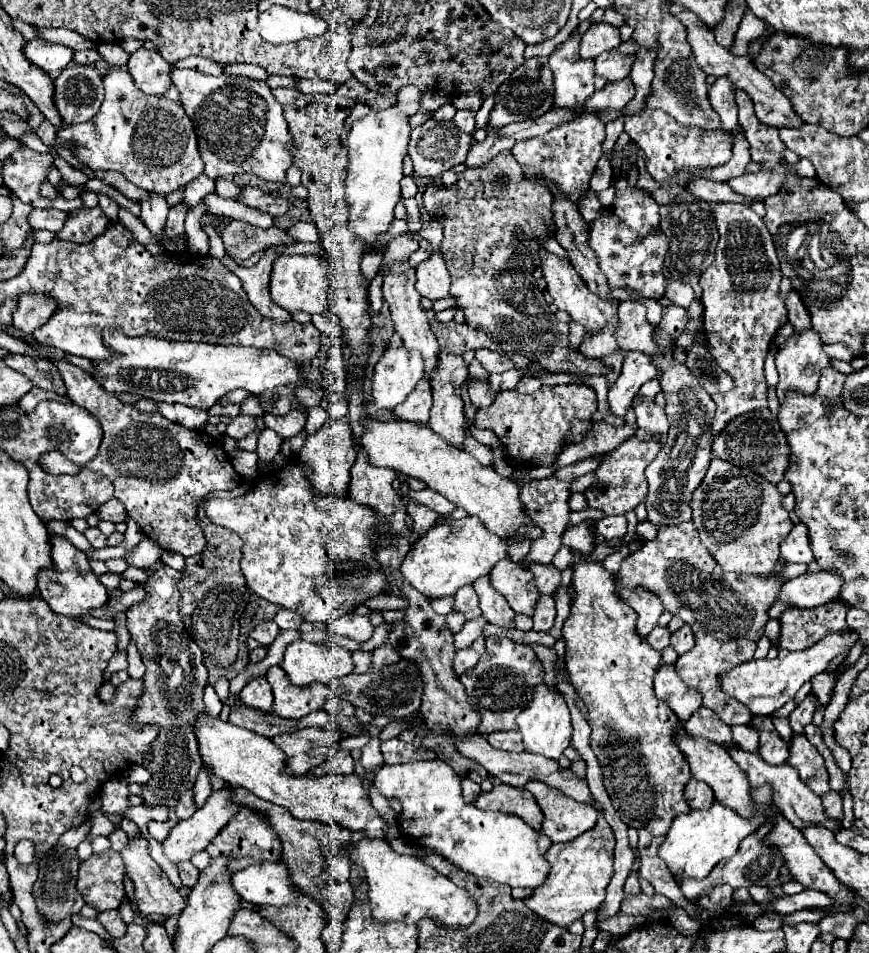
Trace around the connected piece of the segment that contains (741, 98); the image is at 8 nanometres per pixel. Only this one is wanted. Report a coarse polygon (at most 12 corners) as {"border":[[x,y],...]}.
{"border":[[735,90],[751,160],[763,172],[787,164],[779,130],[757,120],[749,94]]}

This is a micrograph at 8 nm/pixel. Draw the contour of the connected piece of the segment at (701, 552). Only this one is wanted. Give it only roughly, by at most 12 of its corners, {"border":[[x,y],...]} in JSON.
{"border":[[691,522],[623,560],[691,626],[675,670],[729,726],[751,712],[717,676],[753,658],[783,582],[727,574]]}

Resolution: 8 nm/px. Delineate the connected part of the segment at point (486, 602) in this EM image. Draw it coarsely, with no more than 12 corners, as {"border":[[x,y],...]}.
{"border":[[481,576],[475,590],[483,618],[501,628],[515,628],[515,612],[497,594],[489,576]]}

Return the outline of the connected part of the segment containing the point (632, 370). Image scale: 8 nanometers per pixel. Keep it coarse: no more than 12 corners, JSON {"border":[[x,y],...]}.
{"border":[[627,352],[609,388],[611,412],[625,416],[635,392],[657,376],[647,354]]}

